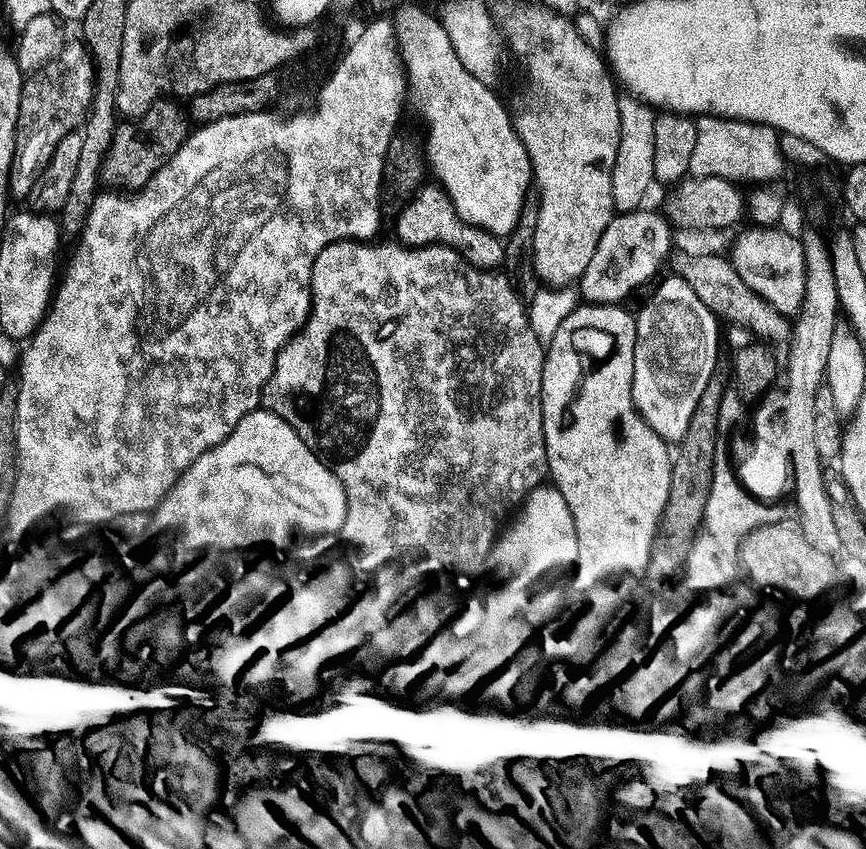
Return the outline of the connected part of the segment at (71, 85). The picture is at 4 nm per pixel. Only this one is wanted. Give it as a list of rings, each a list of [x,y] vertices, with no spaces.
[[[80,40],[69,41],[59,59],[52,61],[25,79],[16,131],[16,160],[12,164],[12,176],[8,179],[8,191],[13,201],[24,200],[31,192],[33,195],[37,191],[38,181],[47,170],[48,163],[54,158],[58,146],[88,119],[88,113],[92,111],[95,97],[96,65],[87,45]]]

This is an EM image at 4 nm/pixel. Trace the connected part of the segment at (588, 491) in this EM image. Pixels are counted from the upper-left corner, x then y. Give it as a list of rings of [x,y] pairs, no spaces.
[[[590,304],[577,307],[576,311],[566,318],[562,328],[552,344],[546,348],[544,362],[544,433],[546,434],[546,450],[548,451],[548,470],[551,483],[566,498],[566,506],[570,506],[570,514],[574,518],[574,526],[578,534],[578,562],[574,573],[575,583],[584,591],[586,599],[592,603],[593,613],[607,618],[624,608],[636,596],[643,580],[649,579],[648,567],[652,561],[652,551],[662,532],[664,511],[668,509],[670,498],[670,482],[672,481],[673,453],[668,441],[663,440],[656,431],[640,416],[634,406],[634,350],[636,349],[637,317],[627,312],[627,307],[610,304]]]

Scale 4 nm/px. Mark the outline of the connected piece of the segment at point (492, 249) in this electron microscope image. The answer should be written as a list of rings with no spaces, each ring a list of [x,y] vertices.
[[[433,187],[424,188],[420,193],[417,191],[399,209],[401,212],[400,217],[396,220],[395,239],[406,248],[430,248],[433,246],[453,248],[455,252],[459,252],[463,260],[470,262],[475,268],[499,269],[500,263],[504,260],[505,241],[482,228],[468,225],[459,217],[458,210],[452,205],[451,198],[443,188]]]

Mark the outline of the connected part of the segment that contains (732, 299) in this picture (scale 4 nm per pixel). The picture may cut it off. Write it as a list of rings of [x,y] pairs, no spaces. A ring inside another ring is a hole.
[[[684,252],[673,255],[670,260],[670,268],[675,275],[680,276],[702,298],[702,302],[721,321],[733,320],[740,328],[753,332],[753,337],[764,342],[771,342],[773,345],[787,345],[793,334],[793,321],[789,317],[779,313],[778,310],[761,298],[754,290],[746,286],[746,282],[736,273],[735,266],[731,259],[724,256],[691,256]]]

